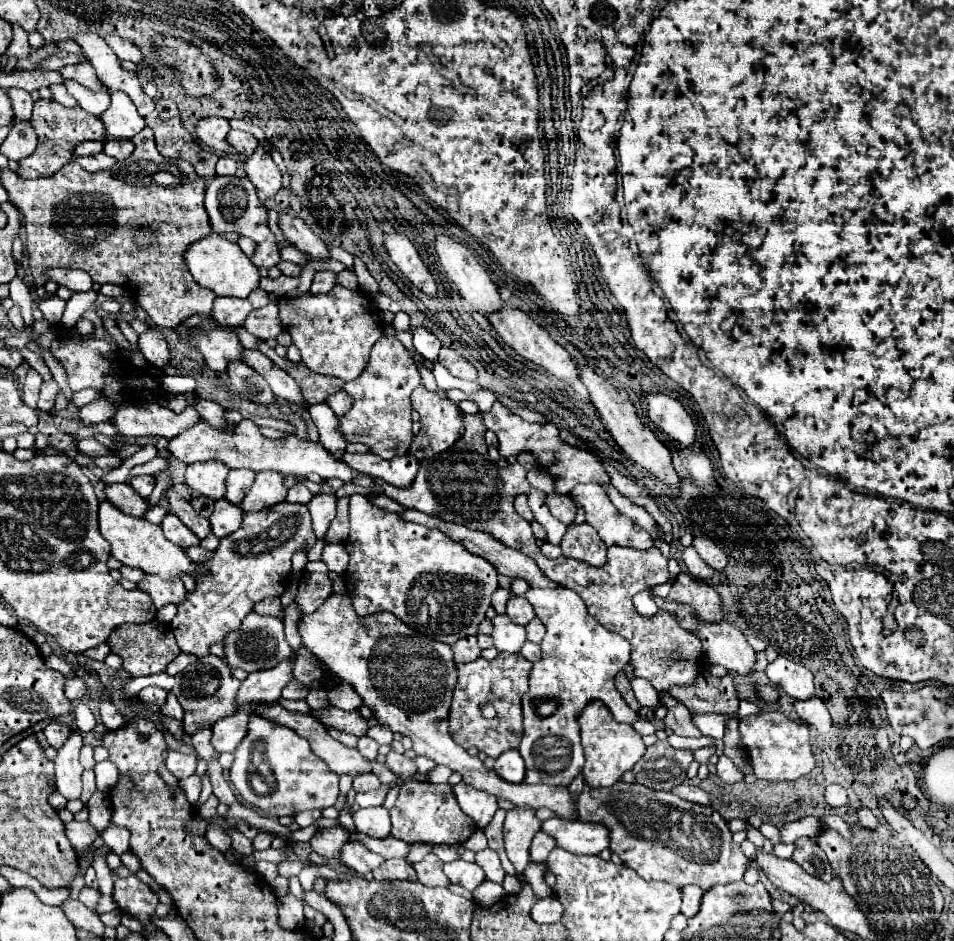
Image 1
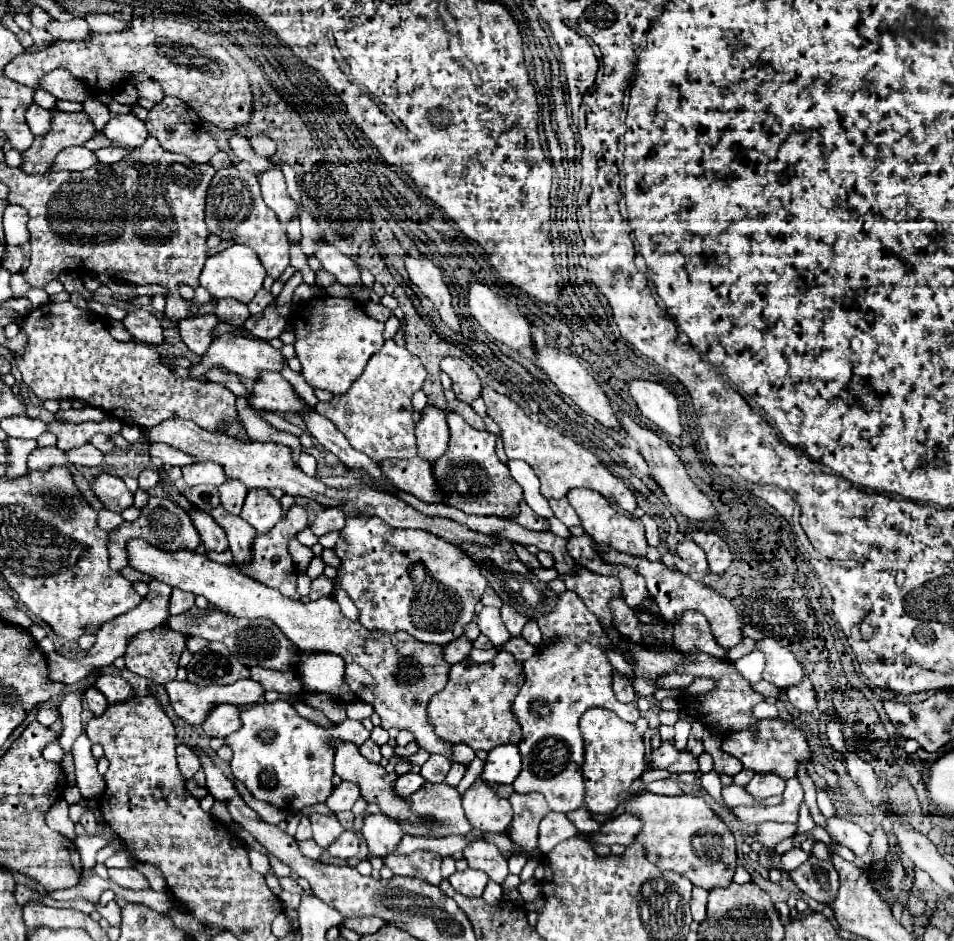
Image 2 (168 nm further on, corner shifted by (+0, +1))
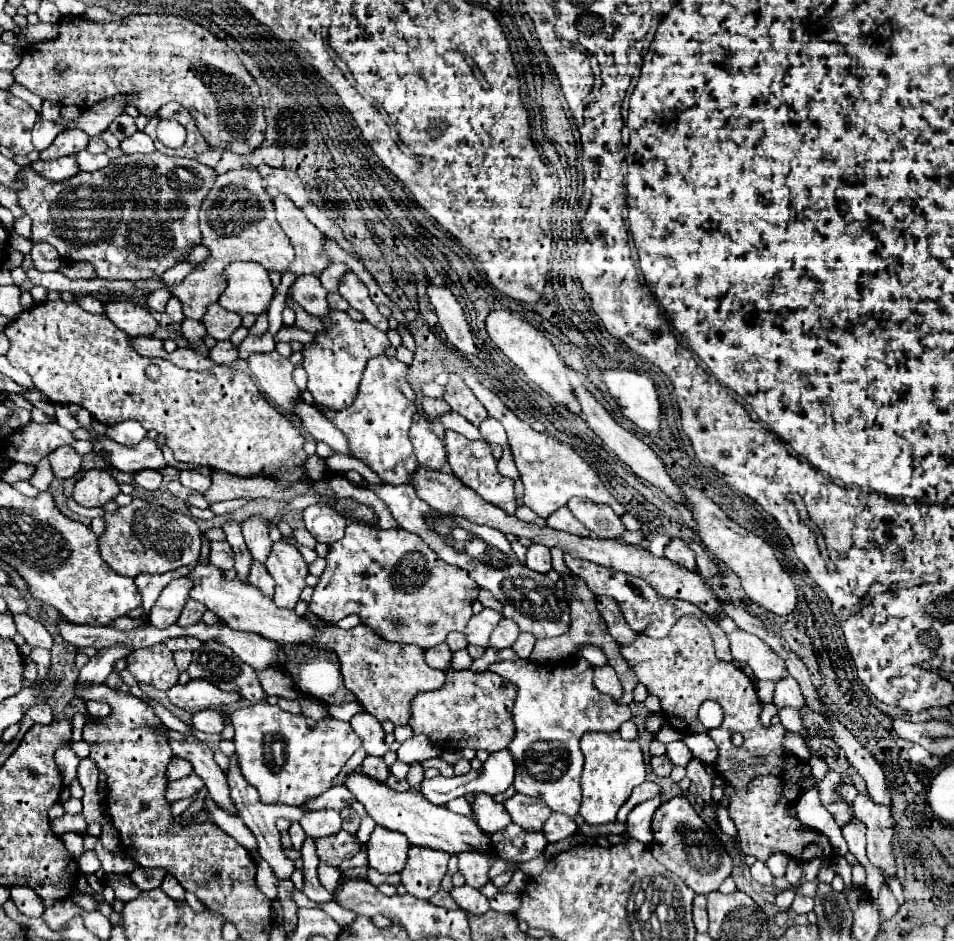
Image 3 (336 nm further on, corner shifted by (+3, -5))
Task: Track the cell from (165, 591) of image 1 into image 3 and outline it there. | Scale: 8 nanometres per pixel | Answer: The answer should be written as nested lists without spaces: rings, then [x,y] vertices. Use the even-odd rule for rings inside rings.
[[[188,600],[180,618],[178,618],[178,626],[192,626],[194,622],[202,620],[202,614],[206,612],[206,606],[202,606],[200,602],[194,602],[194,600]]]

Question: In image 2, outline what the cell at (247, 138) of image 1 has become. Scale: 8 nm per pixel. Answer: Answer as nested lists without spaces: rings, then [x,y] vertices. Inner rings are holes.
[[[255,134],[255,136],[249,136],[249,142],[253,146],[253,150],[259,154],[259,156],[271,156],[275,152],[275,142],[263,134]]]

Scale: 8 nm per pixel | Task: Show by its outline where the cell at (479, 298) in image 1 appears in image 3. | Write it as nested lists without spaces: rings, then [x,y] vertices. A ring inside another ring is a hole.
[[[494,310],[488,314],[486,330],[488,330],[488,336],[494,340],[494,344],[526,374],[526,378],[532,384],[536,384],[540,390],[550,394],[550,398],[556,404],[566,406],[568,410],[576,408],[572,404],[572,402],[576,402],[576,394],[574,394],[574,386],[568,380],[568,366],[560,360],[558,352],[554,350],[552,342],[544,336],[544,332],[540,332],[526,320],[510,314],[510,312],[504,312],[504,310]]]

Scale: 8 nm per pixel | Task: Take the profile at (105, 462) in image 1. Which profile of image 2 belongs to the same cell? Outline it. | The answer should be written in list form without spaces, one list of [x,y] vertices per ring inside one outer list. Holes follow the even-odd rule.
[[[91,444],[69,450],[69,464],[73,466],[101,466],[103,458],[105,456]]]

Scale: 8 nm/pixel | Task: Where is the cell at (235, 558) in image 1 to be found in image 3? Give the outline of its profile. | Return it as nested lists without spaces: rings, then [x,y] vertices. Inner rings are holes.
[[[282,540],[274,542],[266,560],[266,568],[276,580],[274,602],[278,608],[294,610],[296,602],[300,600],[300,592],[306,586],[304,578],[308,576],[308,564],[304,562],[302,554],[296,550],[296,546],[290,546]]]

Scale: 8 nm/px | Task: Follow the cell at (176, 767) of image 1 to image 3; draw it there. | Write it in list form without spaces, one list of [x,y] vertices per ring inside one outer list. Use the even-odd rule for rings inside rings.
[[[172,758],[170,764],[168,764],[168,770],[166,770],[166,778],[168,780],[180,780],[184,776],[190,776],[192,774],[192,766],[190,762],[182,760],[182,758]]]

